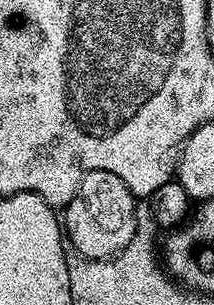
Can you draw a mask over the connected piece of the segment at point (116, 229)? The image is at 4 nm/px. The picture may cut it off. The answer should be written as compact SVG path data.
M106 170L85 172L75 189L74 198L62 212L62 230L69 247L84 259L111 259L132 241L137 230L136 198L116 174Z

